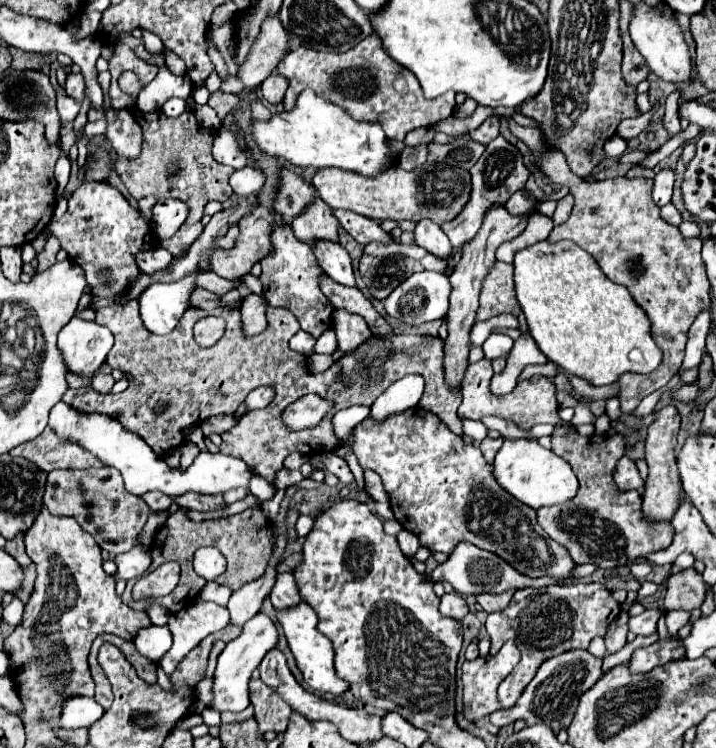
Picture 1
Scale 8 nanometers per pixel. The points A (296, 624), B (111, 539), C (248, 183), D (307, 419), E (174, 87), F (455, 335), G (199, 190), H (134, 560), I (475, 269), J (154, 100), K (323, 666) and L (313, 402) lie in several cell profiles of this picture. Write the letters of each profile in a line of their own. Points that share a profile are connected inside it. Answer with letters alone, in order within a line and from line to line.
A K
B
C
D L
E J
F I
G
H

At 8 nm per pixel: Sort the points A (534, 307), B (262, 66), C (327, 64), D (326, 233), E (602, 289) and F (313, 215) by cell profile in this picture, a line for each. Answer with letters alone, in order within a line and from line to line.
A E
B
C
D F

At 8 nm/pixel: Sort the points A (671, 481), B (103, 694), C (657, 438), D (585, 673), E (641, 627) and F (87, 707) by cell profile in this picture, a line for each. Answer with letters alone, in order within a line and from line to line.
A C
B
D
E
F

